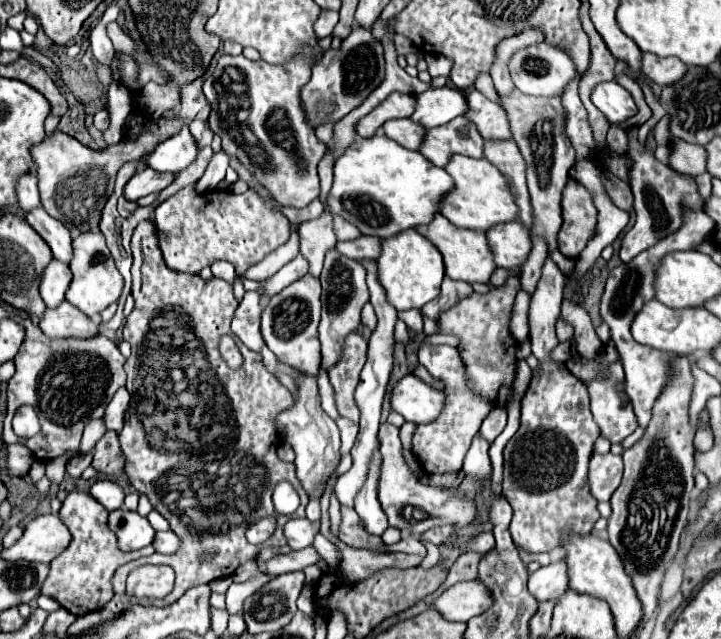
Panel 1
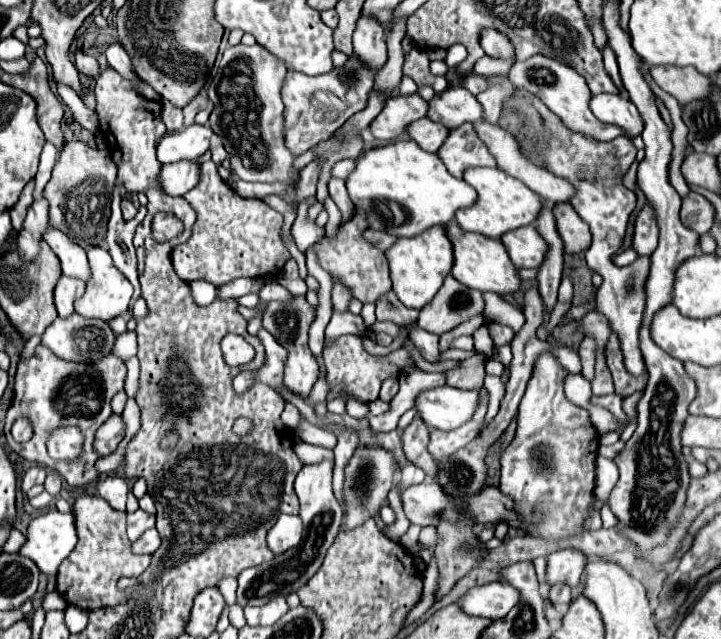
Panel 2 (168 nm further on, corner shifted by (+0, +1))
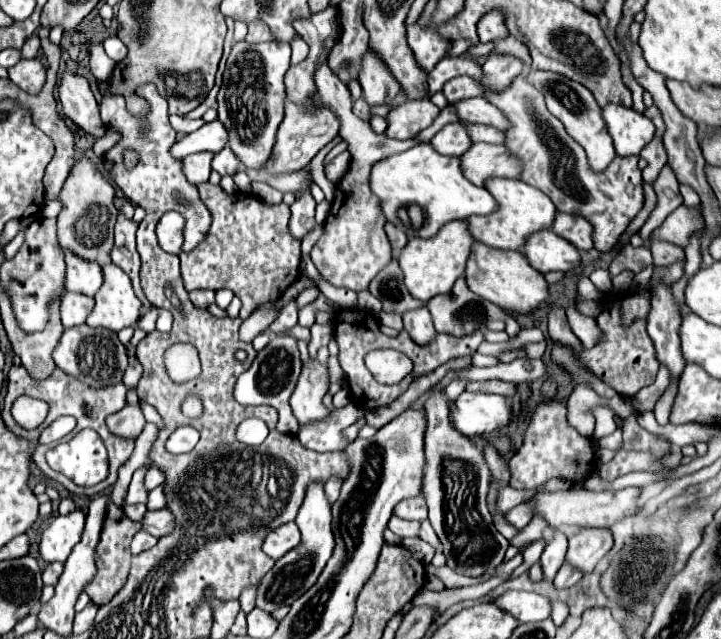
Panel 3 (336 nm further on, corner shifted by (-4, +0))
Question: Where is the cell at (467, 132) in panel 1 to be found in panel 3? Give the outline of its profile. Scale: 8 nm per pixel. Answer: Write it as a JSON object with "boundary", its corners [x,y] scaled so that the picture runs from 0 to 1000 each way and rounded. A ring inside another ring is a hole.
{"boundary":[[[656,224],[645,246],[639,246],[639,261],[645,277],[664,293],[681,277],[720,280],[725,268],[725,255],[700,227],[678,224]]]}

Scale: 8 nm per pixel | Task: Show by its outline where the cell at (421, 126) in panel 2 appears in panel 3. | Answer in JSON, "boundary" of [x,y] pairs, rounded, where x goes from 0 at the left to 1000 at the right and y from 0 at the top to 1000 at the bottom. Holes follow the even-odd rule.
{"boundary":[[[628,192],[628,196],[617,196],[617,202],[612,202],[601,218],[598,227],[612,239],[612,243],[628,243],[628,246],[639,246],[650,227],[653,218],[645,205],[645,199],[639,192]]]}

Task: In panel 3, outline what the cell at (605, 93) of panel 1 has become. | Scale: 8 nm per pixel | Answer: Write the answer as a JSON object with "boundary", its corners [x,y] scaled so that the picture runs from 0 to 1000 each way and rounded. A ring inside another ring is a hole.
{"boundary":[[[864,164],[836,167],[836,186],[842,189],[859,246],[886,243],[908,211],[908,196],[895,180],[881,171],[867,171]]]}

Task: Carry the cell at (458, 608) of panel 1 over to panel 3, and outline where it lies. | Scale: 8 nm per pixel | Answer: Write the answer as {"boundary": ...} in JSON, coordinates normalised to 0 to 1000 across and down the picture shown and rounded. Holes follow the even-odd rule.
{"boundary":[[[703,925],[687,937],[687,947],[695,947],[695,953],[712,959],[712,966],[717,966],[723,975],[756,972],[764,966],[764,941],[748,928]]]}

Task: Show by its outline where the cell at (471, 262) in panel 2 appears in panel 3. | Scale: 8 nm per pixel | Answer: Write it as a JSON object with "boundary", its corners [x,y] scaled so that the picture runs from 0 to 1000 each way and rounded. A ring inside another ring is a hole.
{"boundary":[[[659,380],[656,396],[648,408],[648,424],[645,424],[645,437],[650,452],[656,452],[656,459],[678,468],[681,474],[687,474],[689,480],[706,487],[706,490],[720,490],[720,493],[736,493],[739,487],[745,487],[745,480],[750,474],[756,474],[761,468],[761,443],[756,440],[753,427],[748,427],[745,421],[739,421],[731,408],[731,402],[717,393],[692,393],[684,387],[673,387],[670,380]]]}

